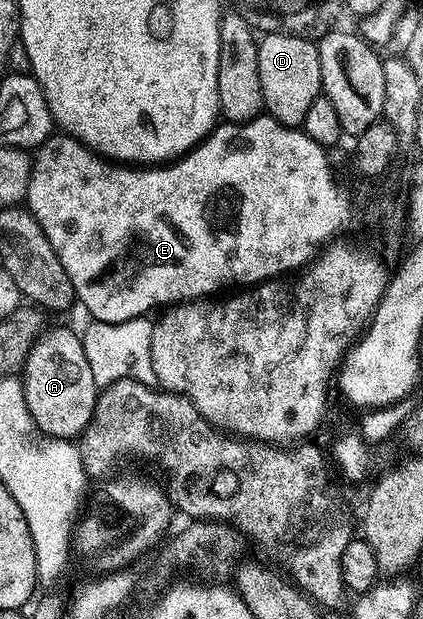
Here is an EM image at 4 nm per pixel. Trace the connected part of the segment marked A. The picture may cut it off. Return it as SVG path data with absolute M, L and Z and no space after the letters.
M56 330L41 337L32 347L20 377L28 412L41 433L50 438L74 440L86 431L98 403L100 388L77 333Z

